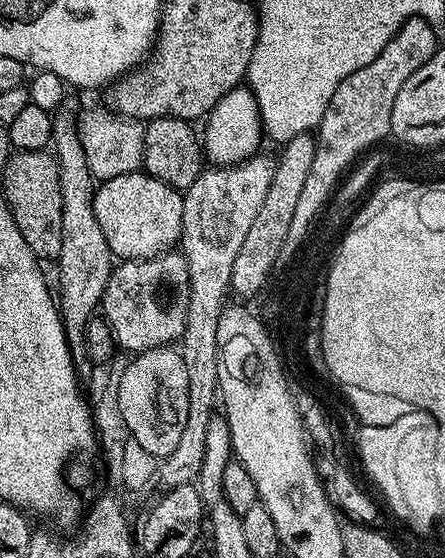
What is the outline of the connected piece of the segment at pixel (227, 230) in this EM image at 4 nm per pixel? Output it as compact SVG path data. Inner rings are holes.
M259 152L231 166L206 168L182 195L184 220L180 250L186 255L188 264L190 299L186 309L186 327L180 339L180 353L188 372L188 420L175 451L158 464L156 482L166 490L191 485L197 479L200 464L204 464L204 439L212 417L210 409L220 398L216 328L228 302L226 294L230 290L236 252L240 252L240 244L244 244L244 236L248 236L248 228L252 228L252 220L256 220L256 212L260 212L260 204L264 204L276 166L273 157Z

